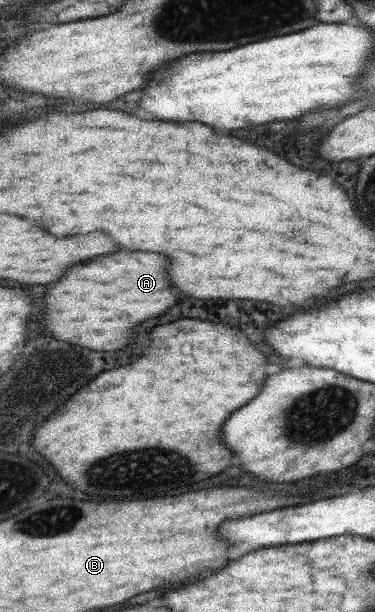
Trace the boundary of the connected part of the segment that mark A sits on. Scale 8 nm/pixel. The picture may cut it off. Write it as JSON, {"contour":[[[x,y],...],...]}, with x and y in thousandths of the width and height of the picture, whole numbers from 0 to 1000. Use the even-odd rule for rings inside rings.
{"contour":[[[317,408],[301,415],[285,415],[264,425],[232,428],[211,438],[189,438],[179,451],[163,461],[147,461],[131,467],[120,484],[120,533],[125,539],[152,552],[189,562],[211,562],[243,572],[317,572],[323,565],[339,565],[355,556],[349,542],[360,529],[419,520],[440,513],[445,503],[456,503],[467,490],[467,471],[445,461],[445,435],[451,425],[413,412],[339,412]]]}

